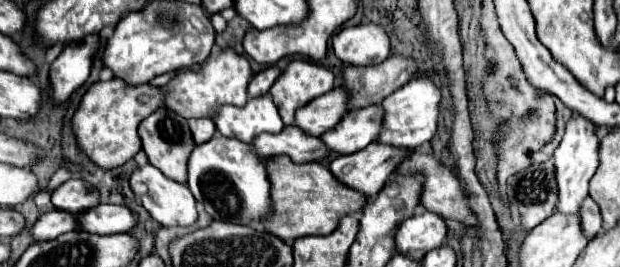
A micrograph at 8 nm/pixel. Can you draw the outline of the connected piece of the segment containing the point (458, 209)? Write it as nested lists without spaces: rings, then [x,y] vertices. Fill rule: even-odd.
[[[412,150],[412,156],[406,158],[398,170],[398,174],[414,174],[414,172],[422,172],[424,174],[424,190],[422,190],[422,198],[420,204],[430,210],[440,214],[446,220],[456,220],[464,226],[474,226],[474,210],[470,210],[468,198],[466,198],[466,190],[462,190],[458,178],[452,174],[450,168],[442,166],[432,154],[420,154],[416,150]]]

